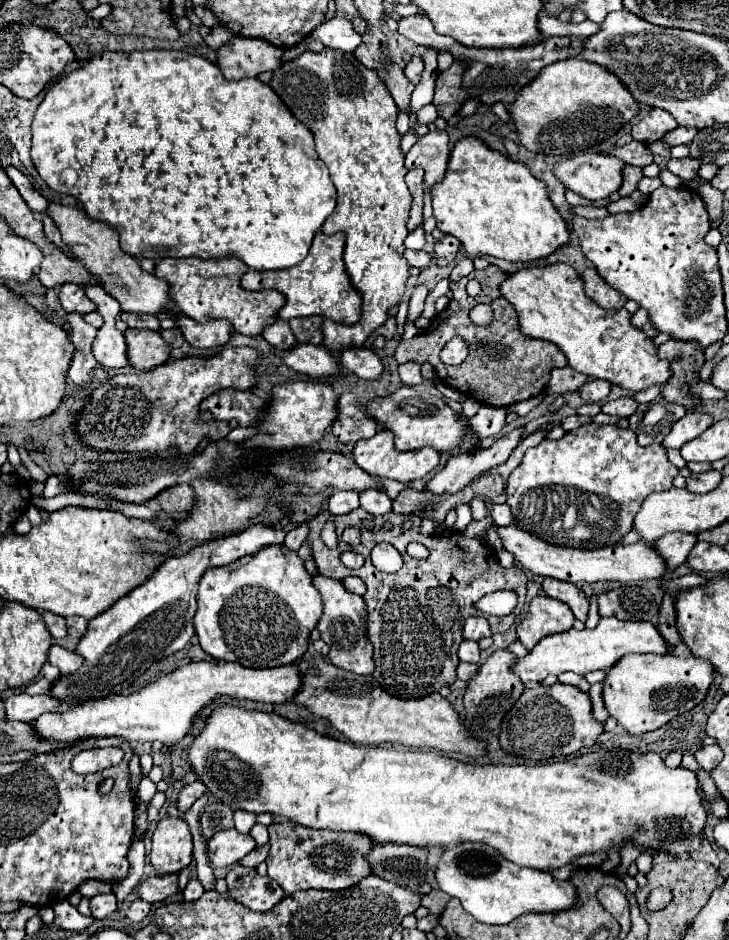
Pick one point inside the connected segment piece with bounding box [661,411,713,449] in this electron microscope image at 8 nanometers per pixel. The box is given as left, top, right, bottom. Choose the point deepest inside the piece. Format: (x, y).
(692, 425)

